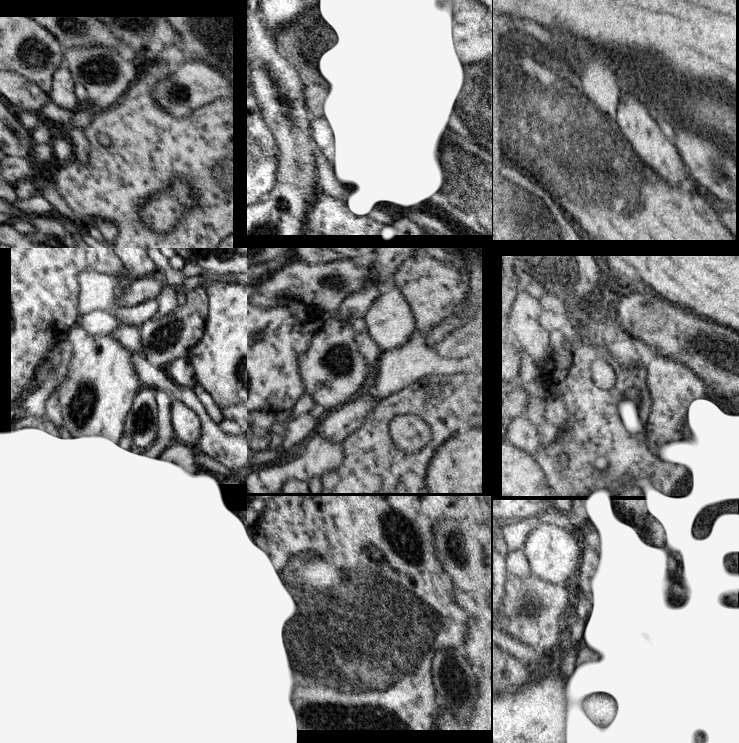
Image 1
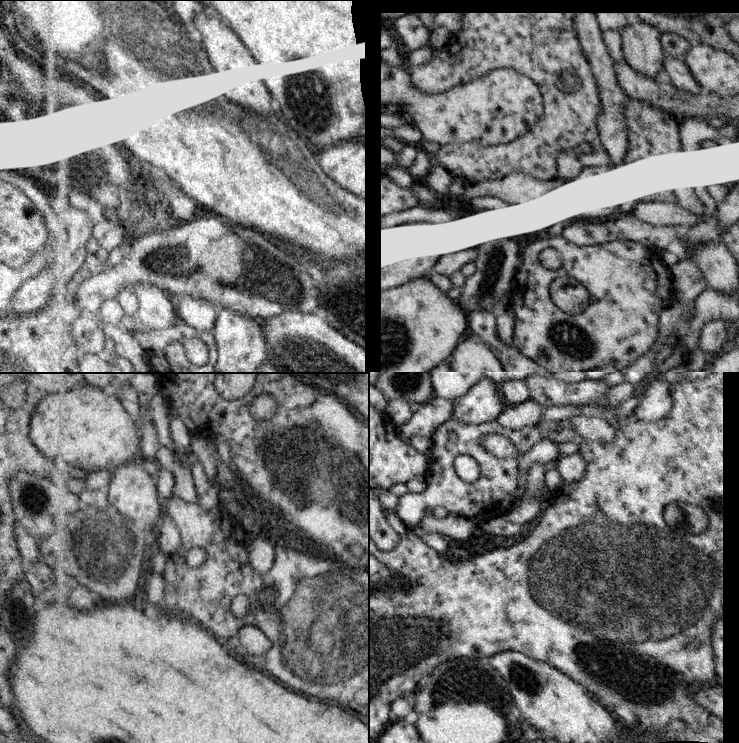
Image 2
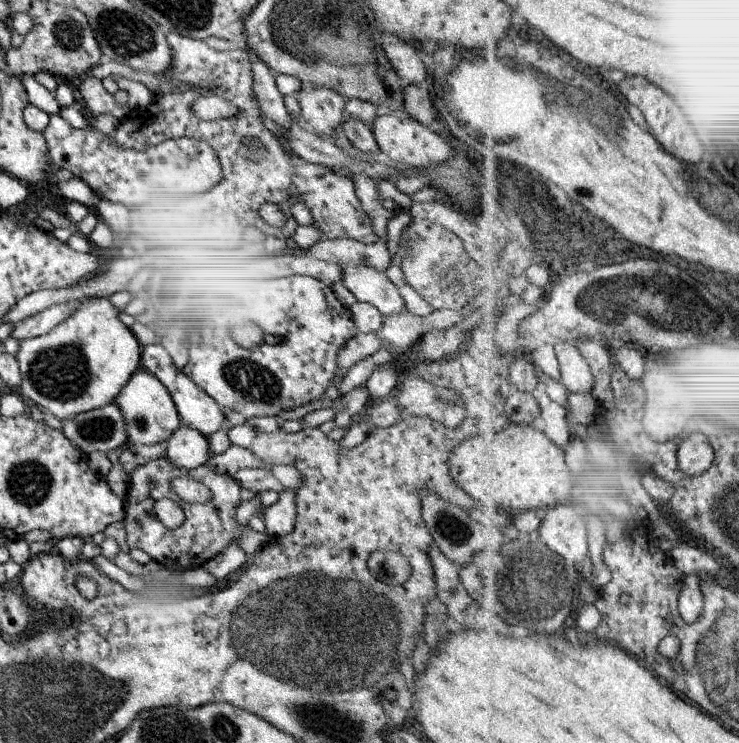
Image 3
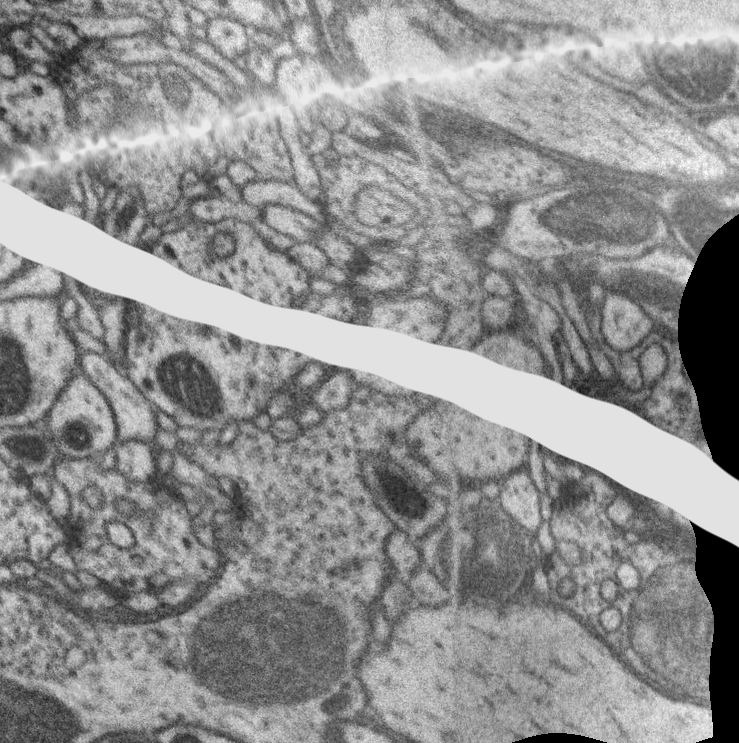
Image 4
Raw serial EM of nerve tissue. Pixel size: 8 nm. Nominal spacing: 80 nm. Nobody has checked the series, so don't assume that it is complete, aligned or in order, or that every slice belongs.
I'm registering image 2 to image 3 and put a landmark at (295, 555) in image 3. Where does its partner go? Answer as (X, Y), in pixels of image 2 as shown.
(590, 505)

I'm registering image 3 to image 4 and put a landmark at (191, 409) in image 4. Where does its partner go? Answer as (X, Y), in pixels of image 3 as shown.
(255, 403)

